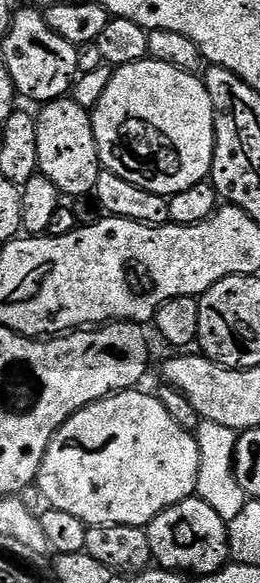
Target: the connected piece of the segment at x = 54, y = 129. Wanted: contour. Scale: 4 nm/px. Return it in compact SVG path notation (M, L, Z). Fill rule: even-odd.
M73 97L55 99L38 108L35 124L37 125L38 174L53 181L60 196L90 196L97 185L97 177L101 170L99 146L91 124L91 111L77 105Z

